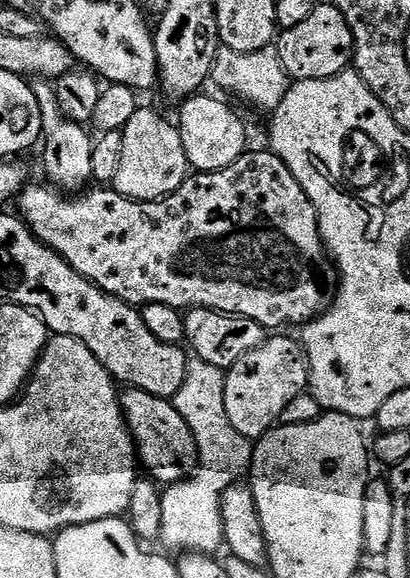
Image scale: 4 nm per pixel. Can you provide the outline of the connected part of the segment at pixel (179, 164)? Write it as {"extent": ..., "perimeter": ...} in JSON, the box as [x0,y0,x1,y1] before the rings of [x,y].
{"extent":[113,107,189,201],"perimeter":[[[141,107],[121,132],[121,167],[113,182],[115,192],[134,201],[160,201],[187,181],[189,166],[178,124],[170,125],[157,110]]]}

